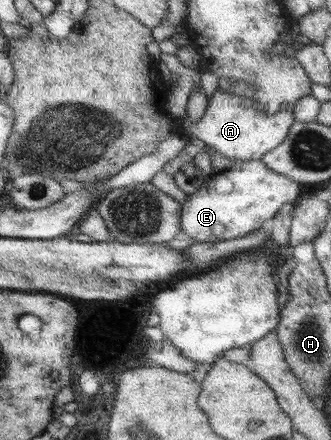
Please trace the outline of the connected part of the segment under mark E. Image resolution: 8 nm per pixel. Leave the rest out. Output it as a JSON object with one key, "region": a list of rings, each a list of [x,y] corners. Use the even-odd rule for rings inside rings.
{"region":[[[261,159],[246,160],[246,168],[234,168],[210,174],[199,189],[196,189],[181,204],[181,236],[199,242],[232,240],[258,231],[287,202],[295,204],[303,193],[300,182],[276,174]]]}

